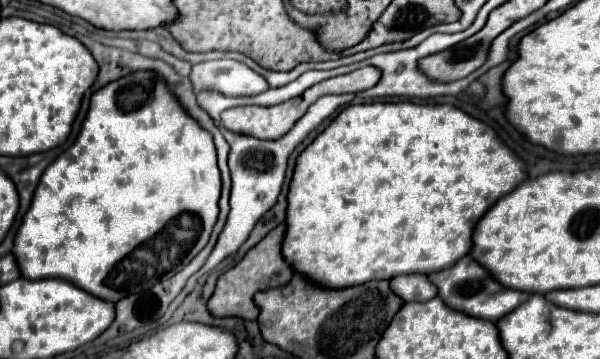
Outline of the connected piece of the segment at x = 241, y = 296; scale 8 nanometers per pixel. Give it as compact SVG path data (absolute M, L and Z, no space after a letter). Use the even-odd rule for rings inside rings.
M285 224L275 226L255 248L251 248L239 264L235 264L231 270L219 276L215 284L213 296L207 300L207 310L215 318L225 318L225 316L237 316L243 320L257 320L259 308L253 302L253 294L259 290L269 290L269 288L279 288L287 284L293 276L293 270L281 256L281 240L283 240Z

